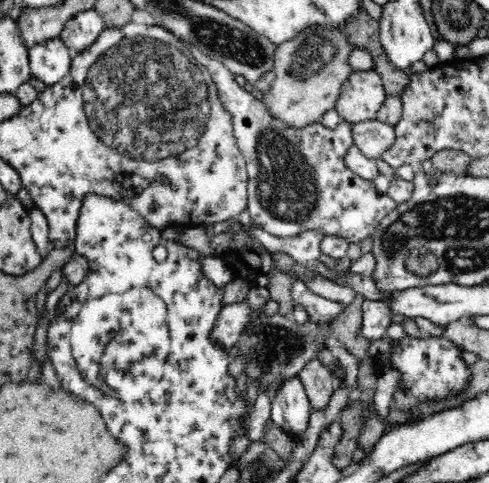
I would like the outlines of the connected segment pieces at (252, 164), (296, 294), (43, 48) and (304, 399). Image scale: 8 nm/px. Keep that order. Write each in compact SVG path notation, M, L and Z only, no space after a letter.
M188 45L192 56L202 63L212 75L212 80L218 90L218 95L225 108L230 112L234 134L246 161L247 209L252 217L252 224L262 228L264 232L276 238L290 238L302 232L320 232L322 236L341 238L345 244L360 244L364 242L382 219L396 208L396 201L386 193L380 193L372 180L362 178L348 163L346 154L354 144L354 121L340 119L336 128L328 128L321 121L296 127L277 118L263 100L254 98L254 94L239 86L234 79L235 74L224 66L222 62L211 59L201 51Z
M294 281L289 289L295 305L306 310L307 320L316 324L328 324L337 314L347 306L344 302L330 300L312 292L303 282Z
M59 37L29 48L29 57L32 76L46 85L60 82L70 74L73 52Z
M299 375L288 377L278 383L270 400L272 400L270 419L286 434L288 429L292 433L300 434L307 429L311 404Z

